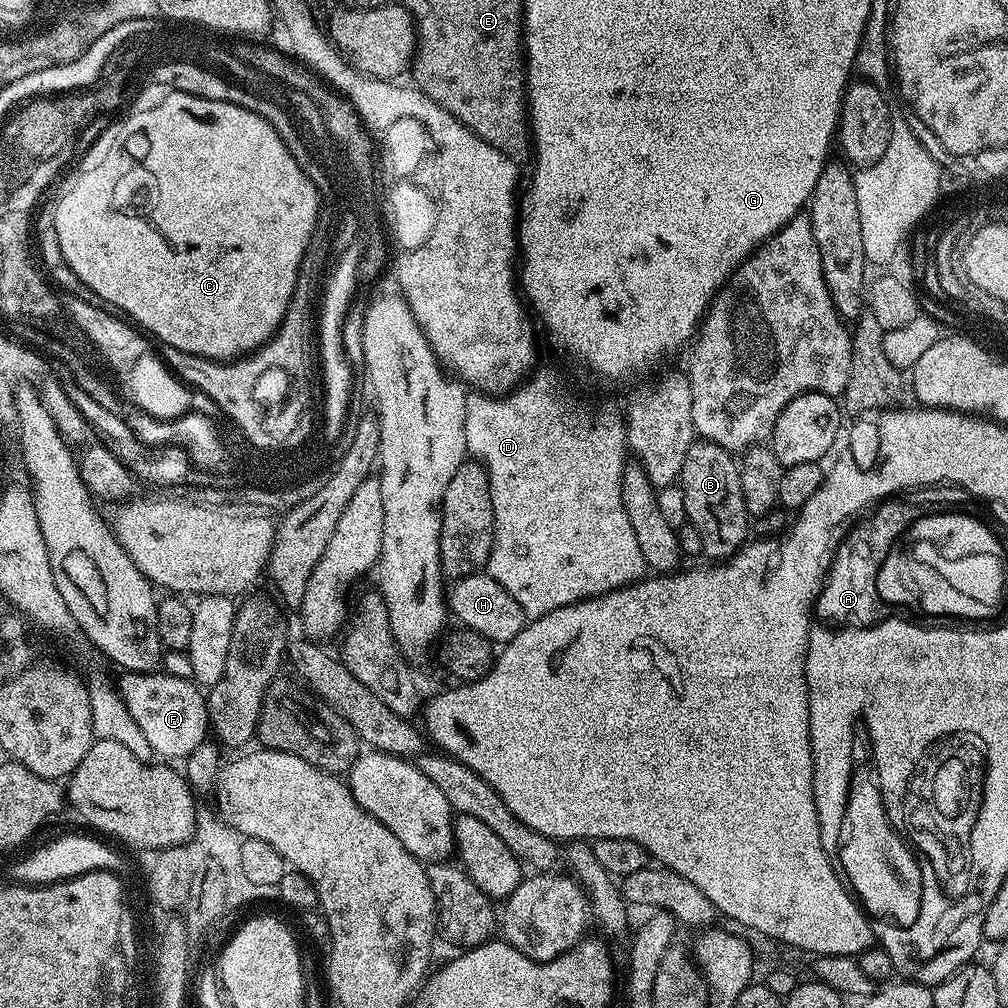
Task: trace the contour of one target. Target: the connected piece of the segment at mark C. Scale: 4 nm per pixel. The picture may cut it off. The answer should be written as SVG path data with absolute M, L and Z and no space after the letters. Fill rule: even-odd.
M174 98L164 100L162 108L156 109L155 114L116 121L117 124L109 123L93 148L83 153L81 160L84 161L80 169L65 178L60 188L60 197L56 200L54 219L58 230L58 246L62 246L62 254L70 270L74 270L74 274L78 274L78 278L82 278L82 282L86 282L86 286L90 286L90 290L94 290L94 294L98 294L105 305L119 310L145 333L153 337L156 335L161 345L169 344L186 354L203 356L206 360L232 362L247 357L267 344L284 321L296 289L302 254L306 254L306 246L316 228L316 217L320 215L321 203L316 188L299 168L274 126L258 113L240 105L226 101Z

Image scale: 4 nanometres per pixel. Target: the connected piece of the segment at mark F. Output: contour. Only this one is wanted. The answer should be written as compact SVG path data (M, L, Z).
M160 671L124 672L118 680L120 696L126 702L126 710L130 710L130 718L138 722L157 757L187 758L209 739L208 702L205 693L187 675L171 676Z

